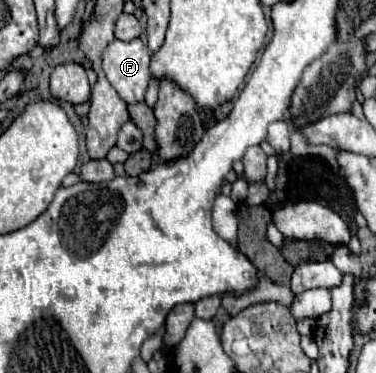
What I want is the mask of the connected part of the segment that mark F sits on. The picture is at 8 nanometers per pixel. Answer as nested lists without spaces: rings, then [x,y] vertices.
[[[114,39],[104,51],[102,51],[102,69],[110,81],[110,85],[116,89],[120,99],[126,105],[142,103],[148,81],[150,81],[150,53],[142,39],[134,39],[130,43],[122,43],[120,39]]]

